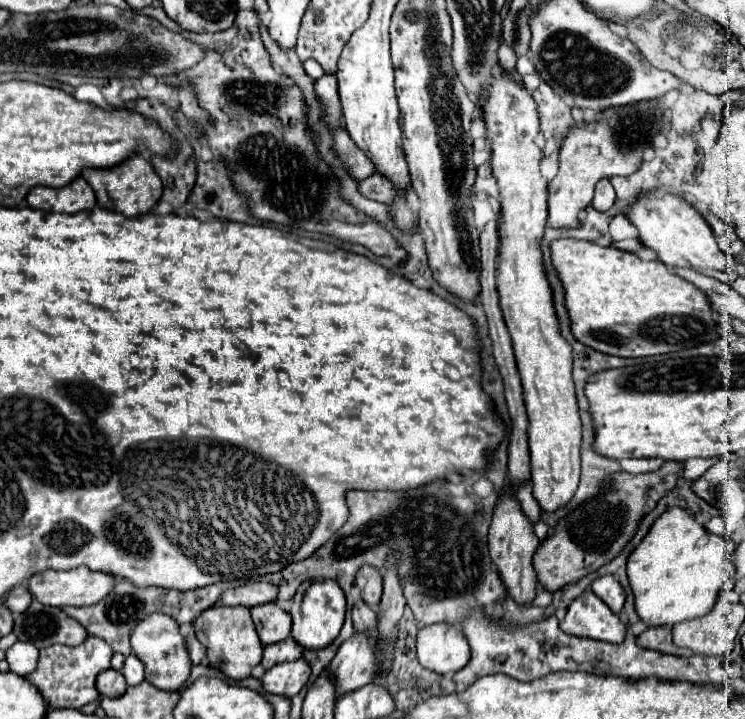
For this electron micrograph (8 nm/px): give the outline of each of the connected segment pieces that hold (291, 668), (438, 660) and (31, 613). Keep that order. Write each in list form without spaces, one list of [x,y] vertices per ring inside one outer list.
[[[299,658],[297,662],[285,662],[285,664],[277,664],[275,668],[269,668],[263,674],[261,684],[269,694],[293,698],[307,684],[309,674],[311,674],[309,664],[303,658]]]
[[[425,626],[417,634],[417,658],[431,672],[455,674],[469,662],[469,644],[459,626]]]
[[[33,600],[29,608],[15,618],[13,634],[21,642],[29,642],[39,650],[47,648],[49,644],[75,646],[87,636],[85,628],[81,628],[77,620],[69,618],[59,608],[43,606],[37,600]]]

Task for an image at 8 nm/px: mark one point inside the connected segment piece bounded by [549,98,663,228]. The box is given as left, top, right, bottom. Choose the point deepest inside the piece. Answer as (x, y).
(613, 146)

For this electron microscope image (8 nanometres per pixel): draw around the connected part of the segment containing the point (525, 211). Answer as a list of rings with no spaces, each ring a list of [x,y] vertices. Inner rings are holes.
[[[497,70],[489,84],[489,98],[483,104],[483,116],[487,124],[487,140],[493,152],[493,176],[499,184],[501,192],[501,262],[497,268],[497,288],[499,302],[505,324],[513,338],[513,350],[517,358],[517,368],[521,374],[523,396],[529,416],[529,448],[531,448],[531,480],[533,480],[533,496],[537,498],[543,512],[553,512],[565,506],[577,490],[579,484],[579,446],[581,446],[581,420],[577,412],[575,386],[571,378],[573,354],[571,346],[559,334],[559,320],[555,316],[551,288],[545,276],[543,258],[539,250],[539,240],[547,222],[547,180],[539,172],[539,162],[543,158],[539,144],[539,116],[537,104],[531,94],[513,82],[511,76]]]

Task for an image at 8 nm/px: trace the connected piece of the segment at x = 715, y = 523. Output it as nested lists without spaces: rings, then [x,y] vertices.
[[[713,516],[707,524],[705,524],[705,528],[709,530],[709,532],[713,532],[713,534],[719,534],[719,536],[727,536],[727,530],[725,530],[725,522],[723,522],[723,518],[721,516]]]

